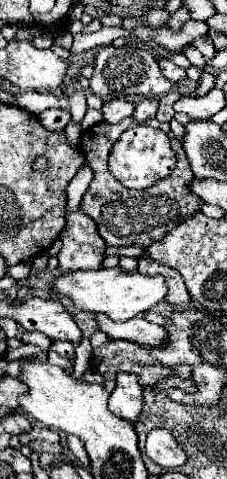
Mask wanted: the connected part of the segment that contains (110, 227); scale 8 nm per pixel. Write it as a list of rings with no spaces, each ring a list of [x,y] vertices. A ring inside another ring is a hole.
[[[126,118],[120,124],[100,122],[100,124],[84,130],[82,136],[80,136],[80,150],[86,158],[86,164],[94,172],[94,180],[90,182],[90,188],[84,194],[80,208],[84,210],[86,216],[90,216],[96,222],[98,232],[108,246],[116,246],[116,248],[120,248],[120,246],[142,246],[142,248],[148,248],[152,242],[162,240],[162,236],[168,230],[172,230],[174,226],[178,226],[180,222],[190,218],[194,212],[198,212],[200,204],[202,204],[202,200],[198,196],[192,196],[192,192],[188,192],[188,184],[194,180],[194,174],[190,170],[190,164],[188,164],[186,154],[182,150],[182,144],[174,138],[169,123],[159,122],[156,118],[147,121],[145,124],[147,123],[153,128],[164,130],[168,134],[178,162],[176,162],[176,168],[168,178],[156,182],[154,186],[150,186],[146,190],[124,188],[108,172],[108,154],[110,154],[114,142],[124,132],[124,124],[128,124],[128,126],[138,124],[134,118]]]

